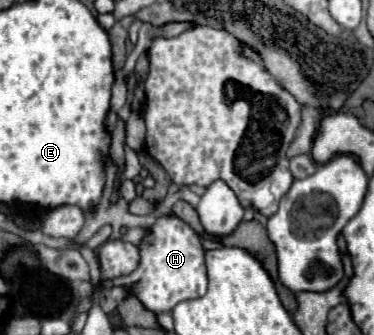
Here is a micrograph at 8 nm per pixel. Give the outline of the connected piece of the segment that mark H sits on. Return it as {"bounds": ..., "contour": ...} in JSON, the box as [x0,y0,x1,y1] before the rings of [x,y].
{"bounds":[101,214,207,314],"contour":[[[169,214],[157,218],[157,222],[147,228],[147,234],[139,244],[139,252],[141,262],[135,272],[121,278],[101,280],[101,288],[123,286],[133,296],[137,296],[147,310],[155,314],[171,312],[179,302],[201,298],[207,292],[205,250],[199,236],[183,220]]]}

